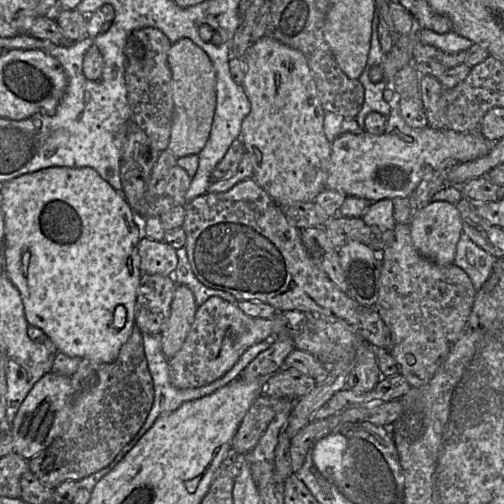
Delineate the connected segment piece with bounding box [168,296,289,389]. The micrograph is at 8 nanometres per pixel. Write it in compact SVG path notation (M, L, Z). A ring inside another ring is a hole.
M212 296L197 308L194 321L180 350L169 360L169 378L178 389L199 388L224 376L251 346L278 334L288 333L283 312L271 318L246 315L237 305Z

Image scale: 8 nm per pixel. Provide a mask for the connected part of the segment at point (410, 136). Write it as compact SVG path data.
M396 100L387 117L385 129L380 134L371 134L366 130L359 134L343 133L331 143L325 189L371 202L384 198L408 198L424 177L429 177L443 161L472 161L487 155L495 144L479 130L456 132L430 126L412 128L402 118Z

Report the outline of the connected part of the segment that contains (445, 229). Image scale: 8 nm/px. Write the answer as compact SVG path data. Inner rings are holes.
M430 201L415 211L409 222L415 248L440 266L454 263L456 245L462 234L462 220L455 204Z

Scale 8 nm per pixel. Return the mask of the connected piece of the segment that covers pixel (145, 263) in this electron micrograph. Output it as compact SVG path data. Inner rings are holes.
M144 237L139 241L138 254L142 273L173 276L178 257L176 250L168 243Z

